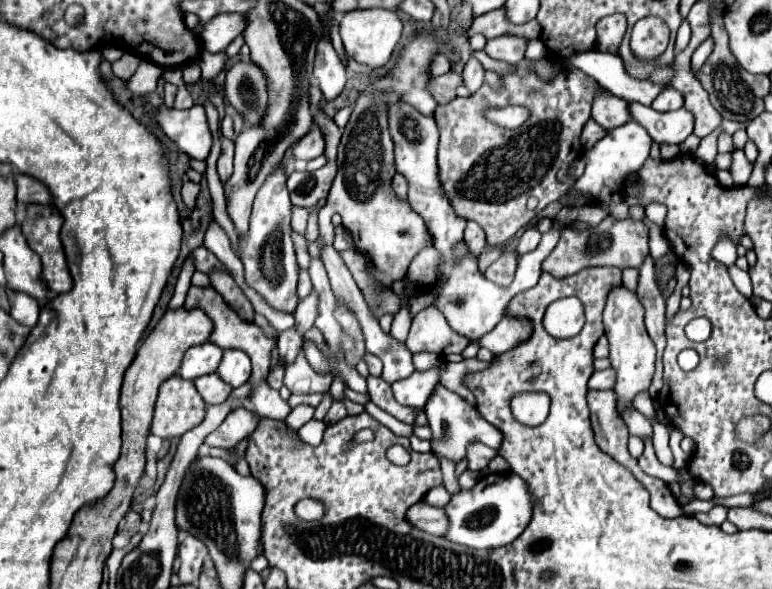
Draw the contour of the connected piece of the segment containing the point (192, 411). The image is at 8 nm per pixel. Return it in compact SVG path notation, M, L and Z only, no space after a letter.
M175 374L159 388L151 434L159 438L181 436L203 420L205 408L207 404L197 388L193 388L193 382Z

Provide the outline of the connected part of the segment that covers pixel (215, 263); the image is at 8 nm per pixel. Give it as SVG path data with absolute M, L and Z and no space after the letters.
M199 246L199 248L193 248L191 250L191 256L193 256L193 264L195 264L195 270L201 270L201 272L209 272L211 268L223 268L219 264L219 260L205 248L205 246Z

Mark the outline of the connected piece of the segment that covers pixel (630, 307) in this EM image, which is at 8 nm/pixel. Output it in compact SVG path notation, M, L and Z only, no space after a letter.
M617 286L609 292L605 310L603 310L603 324L605 324L605 336L609 338L609 360L611 366L617 370L617 386L615 394L619 400L619 410L625 404L633 402L633 396L641 390L649 388L649 382L653 378L655 370L655 344L649 340L649 334L645 332L645 322L643 322L645 308L639 302L637 294L627 290L625 286Z

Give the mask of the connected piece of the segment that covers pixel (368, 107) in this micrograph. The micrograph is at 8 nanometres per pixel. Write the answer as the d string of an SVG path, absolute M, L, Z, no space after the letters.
M419 34L411 40L411 44L401 52L395 68L381 76L367 92L361 92L353 114L343 130L337 154L337 176L333 180L327 204L321 212L337 212L343 218L343 226L349 230L353 238L353 246L357 252L365 256L369 276L379 282L383 288L391 288L395 280L403 280L411 260L423 250L433 246L429 238L429 230L425 222L413 208L409 208L409 200L401 200L391 188L391 180L395 174L393 162L393 142L387 130L387 104L395 100L409 100L423 114L433 114L435 100L425 90L427 66L439 46L445 42L435 36Z

